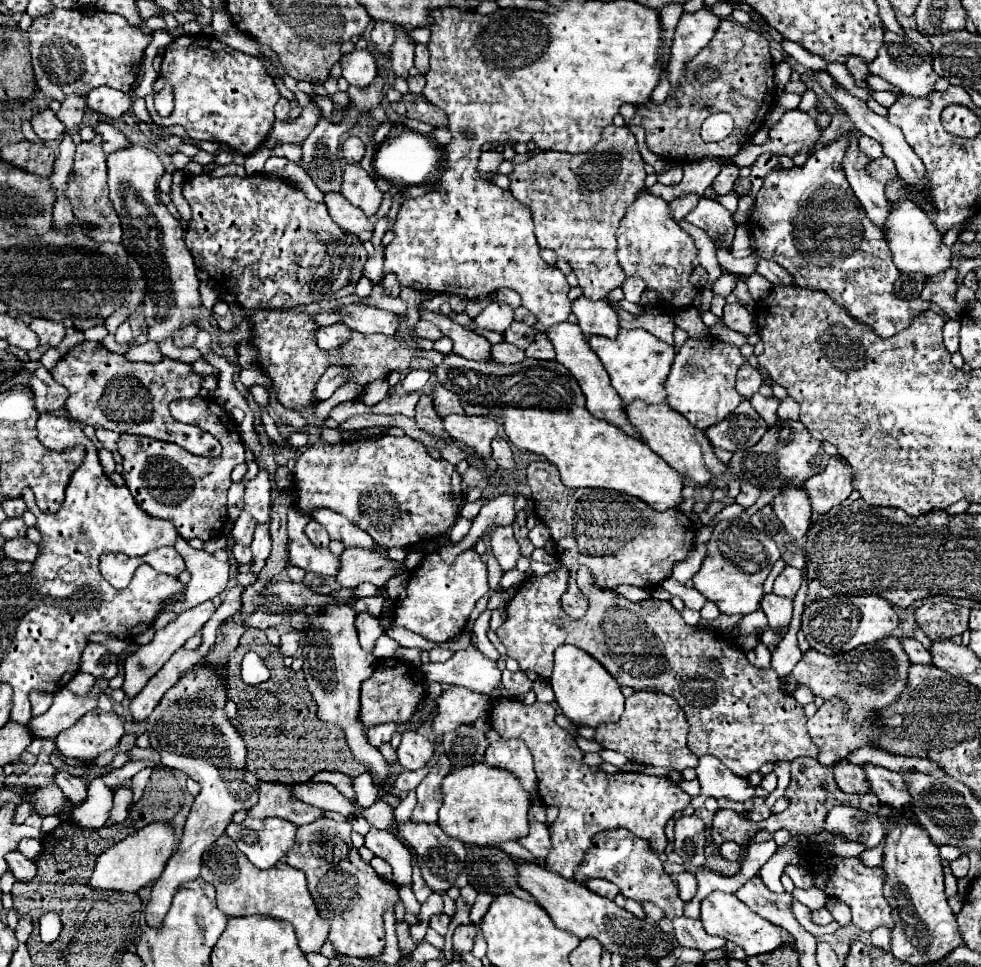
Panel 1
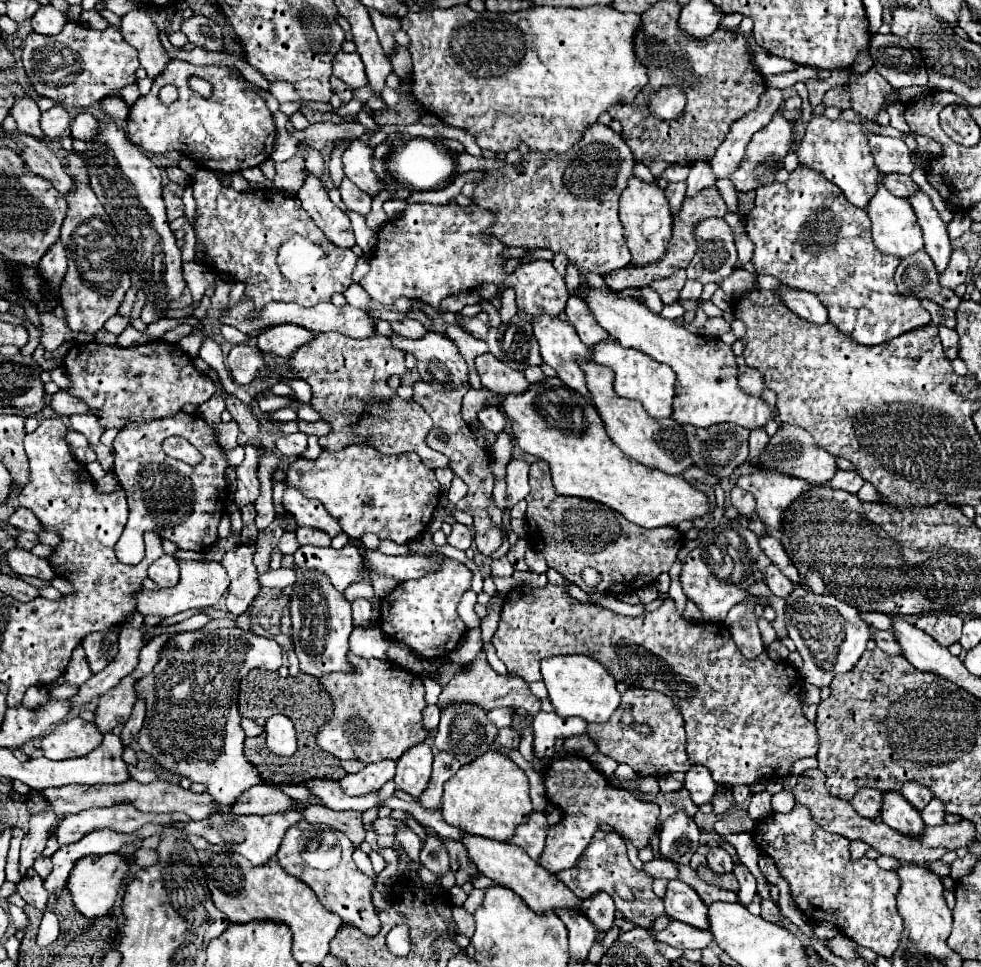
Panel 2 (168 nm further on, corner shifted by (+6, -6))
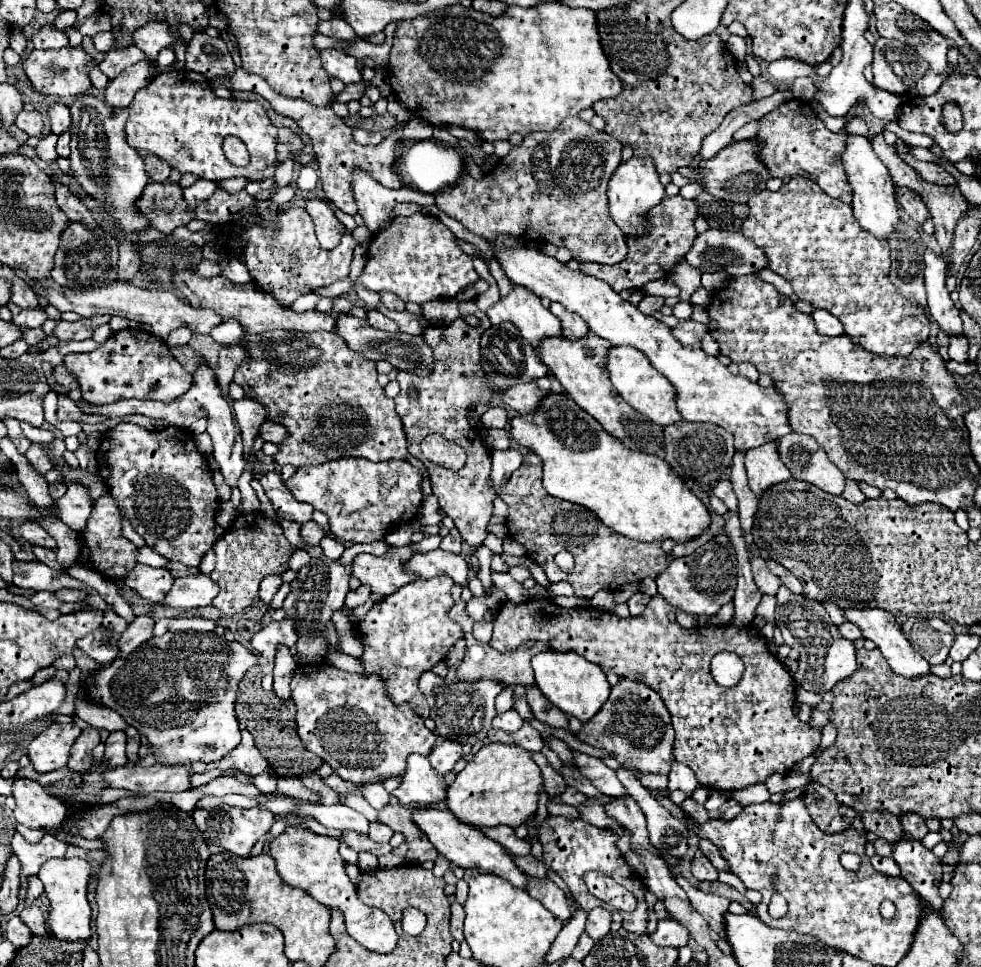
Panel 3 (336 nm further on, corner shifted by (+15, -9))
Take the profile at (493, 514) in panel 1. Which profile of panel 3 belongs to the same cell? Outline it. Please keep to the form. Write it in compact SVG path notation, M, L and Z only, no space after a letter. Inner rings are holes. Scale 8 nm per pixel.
M505 449L505 451L493 451L493 469L491 469L491 481L493 487L499 489L501 483L505 483L513 471L519 469L521 465L521 453L515 449Z

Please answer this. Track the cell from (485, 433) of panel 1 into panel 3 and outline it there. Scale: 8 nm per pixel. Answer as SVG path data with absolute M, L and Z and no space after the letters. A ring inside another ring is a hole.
M489 407L481 415L481 425L485 429L503 429L507 427L507 421L509 421L509 413L503 407Z

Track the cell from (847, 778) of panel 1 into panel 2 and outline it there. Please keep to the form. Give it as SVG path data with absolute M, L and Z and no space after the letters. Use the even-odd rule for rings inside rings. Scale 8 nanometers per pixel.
M866 788L866 790L858 790L858 794L854 796L854 802L850 802L850 804L860 816L874 820L882 810L882 798L884 796L880 790Z

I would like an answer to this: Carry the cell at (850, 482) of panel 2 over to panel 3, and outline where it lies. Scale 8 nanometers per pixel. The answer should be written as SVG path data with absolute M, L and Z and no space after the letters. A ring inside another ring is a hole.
M847 481L847 485L845 485L845 489L843 489L841 497L849 499L851 503L861 503L861 501L865 501L865 495L859 491L857 481Z

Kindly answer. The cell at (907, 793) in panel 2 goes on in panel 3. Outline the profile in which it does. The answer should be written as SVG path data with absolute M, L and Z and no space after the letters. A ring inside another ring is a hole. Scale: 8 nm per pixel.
M905 813L905 817L901 817L901 825L905 835L911 839L923 839L927 833L925 819L919 813Z

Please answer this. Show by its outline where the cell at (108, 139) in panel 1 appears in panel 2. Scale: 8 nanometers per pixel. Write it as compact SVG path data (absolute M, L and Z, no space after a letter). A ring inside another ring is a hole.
M88 112L76 114L72 120L72 126L70 126L72 138L90 142L90 138L94 138L94 126L98 126L98 120L92 114L88 114Z

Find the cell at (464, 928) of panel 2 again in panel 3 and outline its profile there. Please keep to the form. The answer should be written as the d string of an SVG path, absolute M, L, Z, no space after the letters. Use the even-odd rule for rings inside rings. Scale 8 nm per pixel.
M453 903L451 905L451 933L457 941L463 941L463 919L465 919L463 907L459 903Z

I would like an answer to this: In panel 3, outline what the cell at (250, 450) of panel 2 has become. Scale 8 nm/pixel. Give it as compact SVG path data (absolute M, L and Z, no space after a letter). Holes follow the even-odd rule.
M201 367L195 375L193 375L193 387L177 397L173 403L165 405L165 403L157 403L157 401L137 401L137 399L129 399L129 401L119 401L119 403L111 403L111 405L89 405L83 401L77 401L79 409L83 409L85 413L93 413L99 417L107 417L107 419L119 419L125 415L133 415L133 413L141 413L153 419L163 419L167 425L175 425L177 428L189 428L195 419L199 417L209 417L209 435L213 442L213 457L217 459L220 472L225 477L225 483L229 487L237 487L239 477L243 475L246 462L243 461L243 445L241 445L241 433L233 421L231 415L231 407L229 403L223 399L217 383L215 383L215 375L209 367Z

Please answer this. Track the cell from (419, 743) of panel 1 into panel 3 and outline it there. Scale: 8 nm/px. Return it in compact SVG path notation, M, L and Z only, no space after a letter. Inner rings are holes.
M411 753L407 757L407 769L401 775L401 785L391 795L403 805L433 803L437 799L445 799L443 777L433 773L427 757Z

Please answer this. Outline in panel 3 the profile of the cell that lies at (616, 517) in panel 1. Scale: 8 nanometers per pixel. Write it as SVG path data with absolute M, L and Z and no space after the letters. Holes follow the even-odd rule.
M527 453L523 455L521 467L497 491L497 495L509 505L509 533L525 547L527 555L543 567L549 581L569 581L575 595L591 599L601 589L617 591L625 583L639 583L647 577L657 579L657 573L665 571L665 551L661 549L659 541L637 543L609 529L593 511L549 497L541 485L541 475L541 459L535 453ZM563 549L575 557L575 571L571 575L563 573L553 561L553 557Z

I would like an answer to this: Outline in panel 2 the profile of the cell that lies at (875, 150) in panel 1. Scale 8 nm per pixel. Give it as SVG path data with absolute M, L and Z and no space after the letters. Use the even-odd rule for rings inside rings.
M870 136L870 152L874 156L876 168L882 174L898 172L910 176L914 172L914 164L908 158L908 146L900 138L888 138L888 136Z

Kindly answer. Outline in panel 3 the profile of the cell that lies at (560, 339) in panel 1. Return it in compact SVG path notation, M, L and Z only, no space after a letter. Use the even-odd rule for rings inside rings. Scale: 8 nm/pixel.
M513 287L513 291L497 301L487 315L493 325L501 321L515 323L535 351L539 351L543 339L563 335L561 321L541 305L541 299L535 293L525 291L523 287Z

